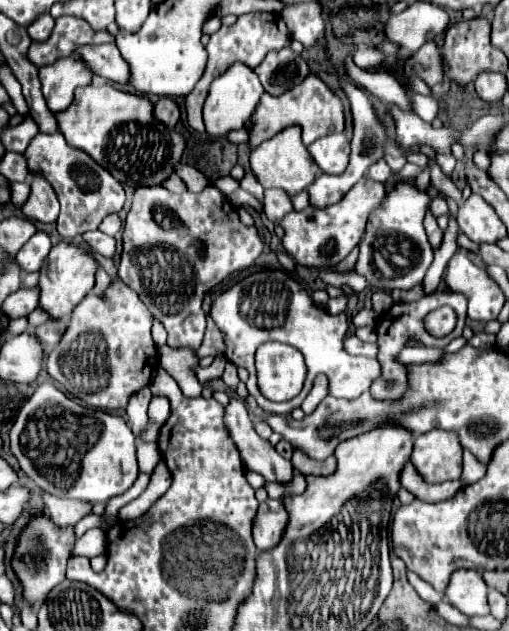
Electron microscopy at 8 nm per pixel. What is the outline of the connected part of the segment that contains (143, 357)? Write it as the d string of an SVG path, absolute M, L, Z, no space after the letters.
M111 279L103 297L89 293L71 313L67 329L47 357L47 373L73 397L97 409L125 409L129 397L149 383L157 349L151 339L153 315L121 279Z

